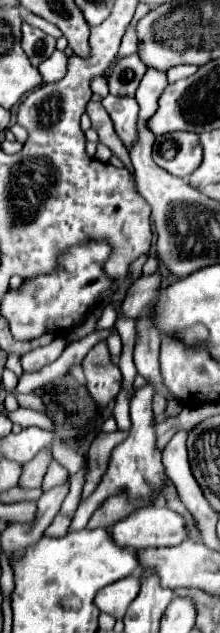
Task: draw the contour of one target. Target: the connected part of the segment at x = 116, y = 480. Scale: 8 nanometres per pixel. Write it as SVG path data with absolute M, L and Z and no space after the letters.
M147 382L143 388L135 390L133 400L131 400L131 432L129 438L125 442L121 442L109 460L109 468L103 474L99 486L95 488L95 492L87 498L81 500L69 530L83 530L87 520L91 518L91 514L97 510L99 504L103 504L105 498L117 494L119 490L127 490L131 498L147 498L151 496L151 492L155 492L157 496L161 496L161 484L163 484L163 464L161 464L161 450L157 448L157 436L155 436L155 416L153 416L153 408L151 408L151 400L155 396L155 388L151 382Z

